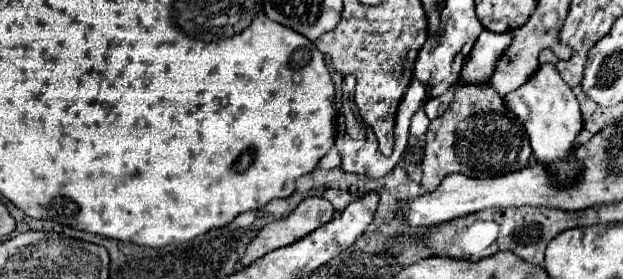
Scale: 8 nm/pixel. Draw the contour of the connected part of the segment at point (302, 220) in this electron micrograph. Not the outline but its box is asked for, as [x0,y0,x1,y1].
[248,198,336,260]

